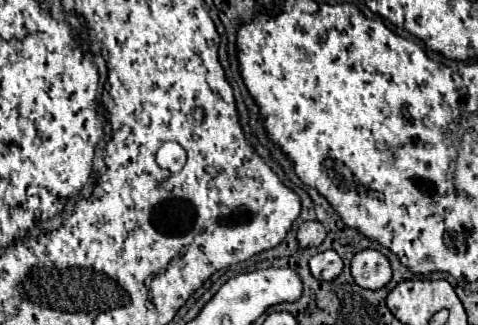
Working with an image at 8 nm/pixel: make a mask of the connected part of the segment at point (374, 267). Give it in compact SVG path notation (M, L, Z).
M372 248L354 254L350 270L354 282L366 290L380 290L392 278L388 258L382 252Z

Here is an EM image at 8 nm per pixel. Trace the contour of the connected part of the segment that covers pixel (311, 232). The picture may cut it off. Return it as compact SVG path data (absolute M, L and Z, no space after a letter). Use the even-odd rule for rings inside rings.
M304 222L298 232L296 232L296 238L298 238L298 244L302 248L308 248L308 246L320 246L324 242L324 226L320 222Z

